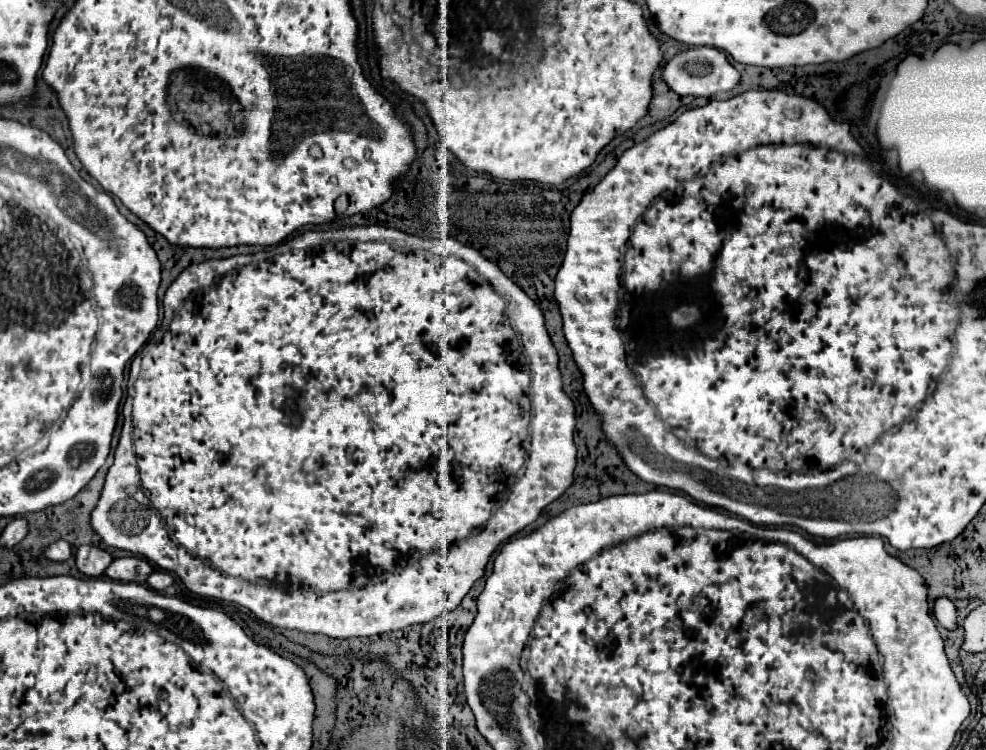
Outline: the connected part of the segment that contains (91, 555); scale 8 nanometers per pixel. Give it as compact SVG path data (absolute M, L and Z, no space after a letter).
M80 546L74 558L76 558L76 568L84 576L100 576L112 562L112 556L98 546Z

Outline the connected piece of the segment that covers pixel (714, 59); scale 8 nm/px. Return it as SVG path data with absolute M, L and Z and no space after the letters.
M692 48L686 52L678 52L662 66L662 80L678 96L712 96L716 92L734 88L740 80L740 74L736 72L736 68L726 60L726 56L720 50Z

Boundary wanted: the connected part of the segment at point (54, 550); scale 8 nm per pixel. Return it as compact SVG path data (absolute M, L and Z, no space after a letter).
M58 540L58 542L50 544L50 546L46 546L42 554L44 554L46 560L52 560L52 562L64 562L64 560L70 558L72 546L70 546L68 542L64 542L64 540Z

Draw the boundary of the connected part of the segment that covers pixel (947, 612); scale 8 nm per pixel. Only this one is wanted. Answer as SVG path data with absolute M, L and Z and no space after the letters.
M944 596L936 598L936 602L934 602L934 616L936 616L936 620L938 620L944 628L948 628L948 630L956 628L958 618L956 618L956 608L954 608L952 600L948 600L948 598L944 598Z

